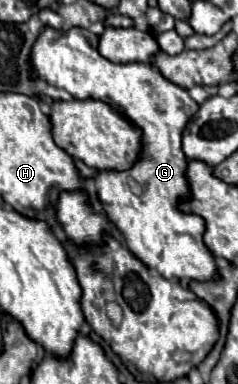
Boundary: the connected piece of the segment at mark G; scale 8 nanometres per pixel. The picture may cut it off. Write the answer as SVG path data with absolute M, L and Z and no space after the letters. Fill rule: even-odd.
M44 27L42 33L36 37L34 45L32 45L32 53L30 53L30 69L34 73L36 79L42 79L46 81L48 85L52 87L58 87L58 89L66 89L74 99L100 99L100 101L106 101L110 103L118 113L122 113L128 121L132 121L140 131L142 131L142 157L138 157L138 161L126 171L98 171L96 175L96 191L98 191L98 199L102 203L102 209L106 211L108 219L116 225L116 229L120 231L120 235L124 237L126 241L126 247L148 267L148 269L156 269L162 277L166 279L178 279L178 281L216 281L218 279L218 267L214 263L214 257L212 253L206 249L202 237L204 237L204 219L194 215L194 213L184 213L178 209L178 203L180 201L188 201L190 199L190 185L186 185L186 155L182 153L182 143L180 143L180 137L182 137L182 131L190 119L190 115L194 115L198 111L198 103L188 95L186 89L174 85L172 81L168 81L166 77L162 77L162 73L158 73L158 69L154 69L152 65L148 63L112 63L108 59L104 59L100 53L98 53L98 35L96 33L90 33L88 29L82 29L82 27L72 27L68 31L58 31L58 29L52 29L52 27Z

